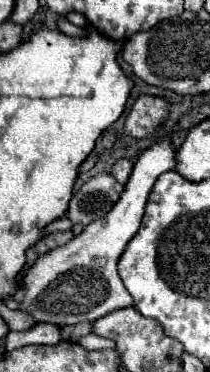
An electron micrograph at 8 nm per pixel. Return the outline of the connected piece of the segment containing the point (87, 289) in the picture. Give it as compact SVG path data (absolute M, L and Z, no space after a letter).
M163 136L153 142L153 146L137 158L131 180L127 180L123 196L111 208L111 212L85 226L85 230L69 244L39 256L39 260L23 276L21 286L25 294L21 298L21 310L31 314L37 322L67 326L79 322L95 322L97 318L107 316L119 308L135 306L131 294L117 274L117 262L123 254L123 248L141 224L145 204L155 180L163 172L175 168L175 154L177 146L173 144L171 136Z

